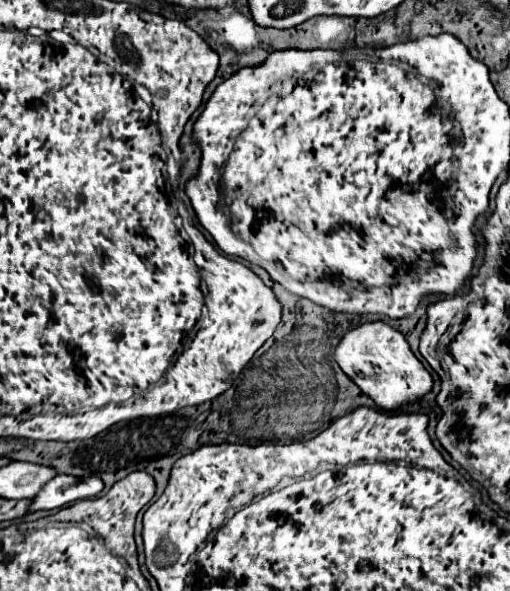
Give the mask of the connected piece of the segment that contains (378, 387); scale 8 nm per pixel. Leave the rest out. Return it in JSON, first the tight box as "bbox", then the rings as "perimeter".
{"bbox":[334,322,432,410],"perimeter":[[[366,322],[348,330],[334,350],[334,360],[342,372],[384,410],[396,410],[432,390],[428,370],[414,356],[406,338],[386,322]]]}

